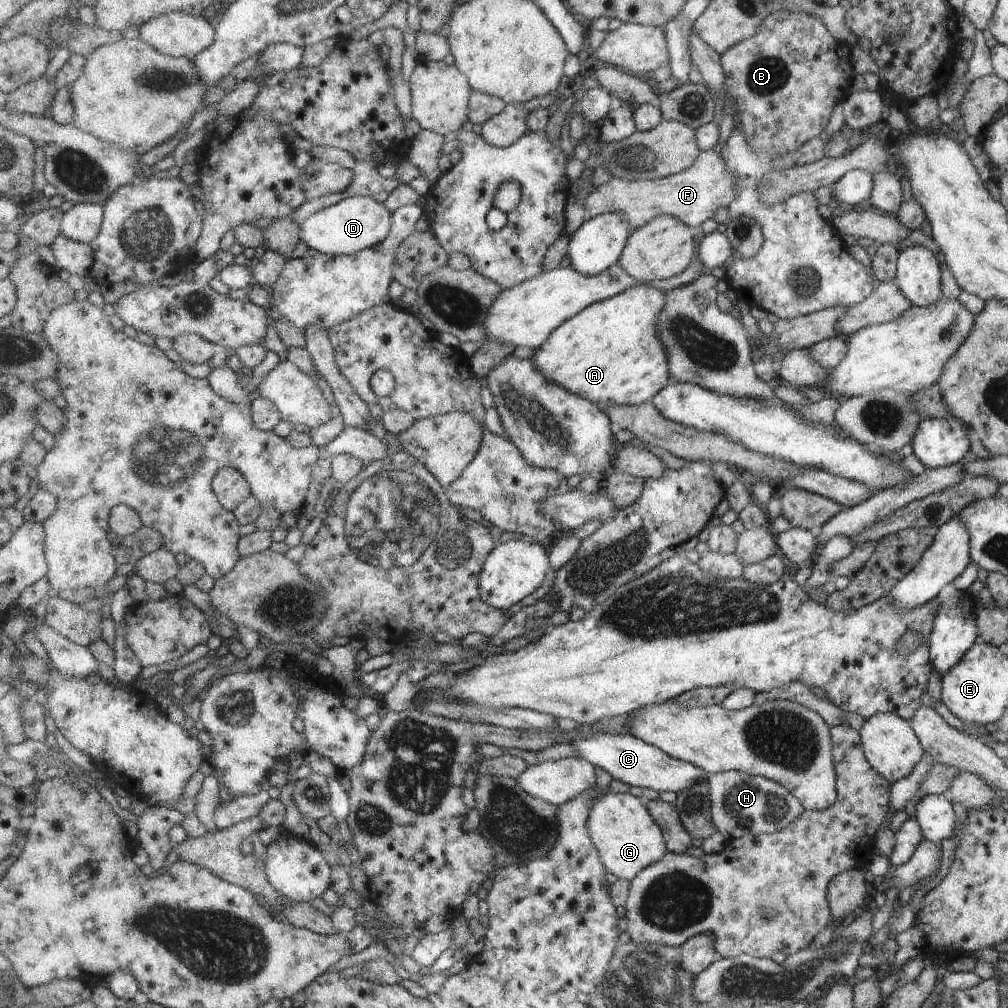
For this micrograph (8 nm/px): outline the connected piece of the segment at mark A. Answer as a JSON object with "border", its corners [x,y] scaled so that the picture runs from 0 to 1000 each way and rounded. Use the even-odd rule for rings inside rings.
{"border":[[[634,282],[633,284],[624,286],[622,289],[615,291],[613,294],[601,297],[600,299],[584,304],[579,310],[570,313],[567,317],[561,319],[550,331],[544,336],[544,339],[537,345],[533,346],[527,357],[532,361],[534,368],[539,370],[545,378],[552,378],[555,382],[559,382],[561,386],[570,390],[576,394],[582,394],[596,407],[600,407],[608,400],[614,402],[636,402],[643,398],[648,398],[648,395],[658,388],[666,379],[668,379],[667,371],[665,370],[665,353],[659,341],[659,337],[653,328],[653,318],[661,306],[663,300],[663,290],[657,290],[652,286],[648,286],[646,282]]]}

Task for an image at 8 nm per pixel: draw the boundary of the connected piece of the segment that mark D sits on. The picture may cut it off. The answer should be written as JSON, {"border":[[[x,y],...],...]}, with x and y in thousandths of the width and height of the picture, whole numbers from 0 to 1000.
{"border":[[[347,195],[307,214],[298,223],[298,239],[305,247],[329,254],[350,253],[380,241],[389,226],[389,212],[367,195]]]}

